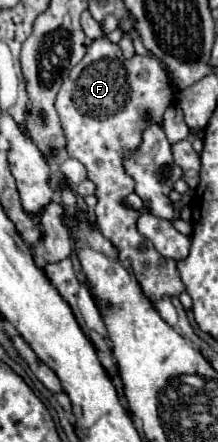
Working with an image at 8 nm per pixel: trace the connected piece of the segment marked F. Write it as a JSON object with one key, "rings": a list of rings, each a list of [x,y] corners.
{"rings":[[[104,33],[102,37],[94,39],[84,55],[84,59],[72,67],[70,75],[64,79],[58,97],[56,97],[56,111],[60,115],[62,121],[62,129],[68,141],[68,155],[78,159],[86,169],[88,169],[88,179],[96,185],[96,197],[98,197],[98,205],[94,209],[96,221],[94,227],[118,249],[118,257],[120,259],[128,259],[130,267],[140,283],[142,293],[152,301],[158,303],[164,297],[172,297],[172,295],[180,295],[184,291],[184,285],[178,277],[176,271],[176,261],[174,259],[166,259],[162,257],[150,239],[146,239],[136,223],[140,217],[140,211],[126,207],[122,201],[126,195],[130,195],[134,191],[134,179],[126,173],[124,169],[124,159],[130,157],[142,143],[142,129],[146,129],[146,125],[156,123],[162,125],[162,117],[164,111],[170,107],[170,103],[174,103],[174,89],[170,87],[168,75],[162,69],[162,65],[154,59],[154,57],[142,57],[142,55],[134,55],[134,57],[124,57],[122,49],[112,43],[108,39],[108,35]]]}

